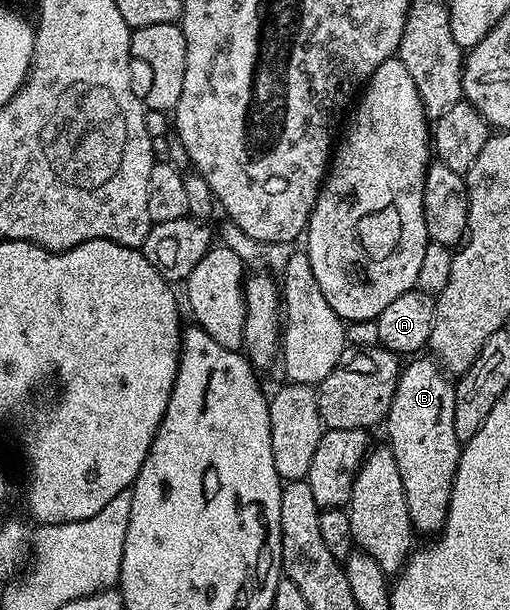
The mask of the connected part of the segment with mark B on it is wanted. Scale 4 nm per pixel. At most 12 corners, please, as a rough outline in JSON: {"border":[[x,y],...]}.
{"border":[[402,366],[385,418],[409,519],[438,534],[461,443],[455,386]]}

